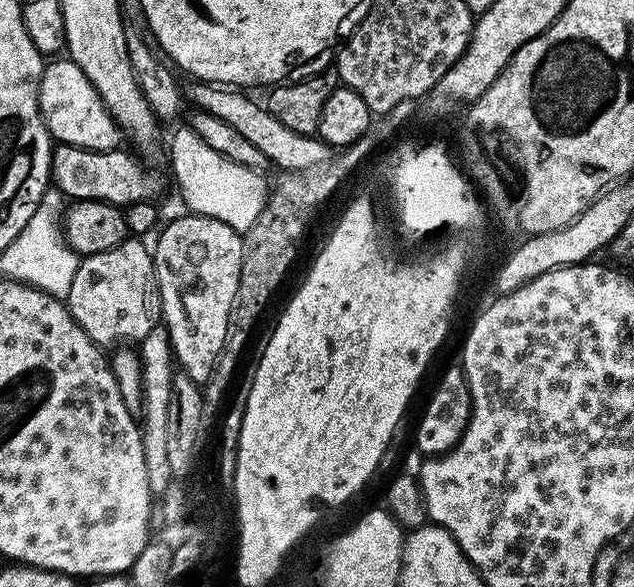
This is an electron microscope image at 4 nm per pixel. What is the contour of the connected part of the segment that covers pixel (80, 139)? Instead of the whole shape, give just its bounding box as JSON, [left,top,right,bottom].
[39,58,121,151]

